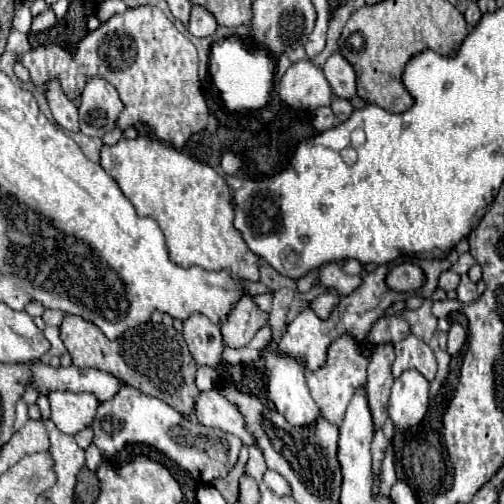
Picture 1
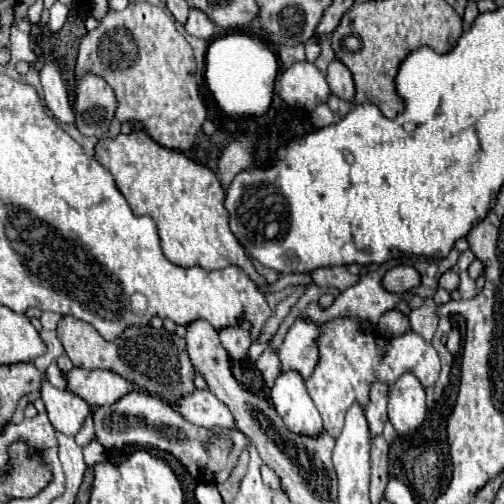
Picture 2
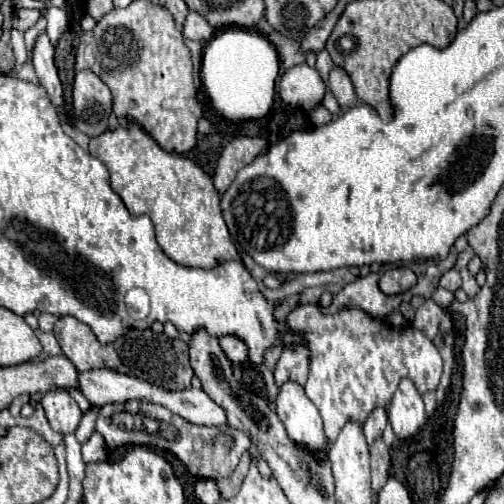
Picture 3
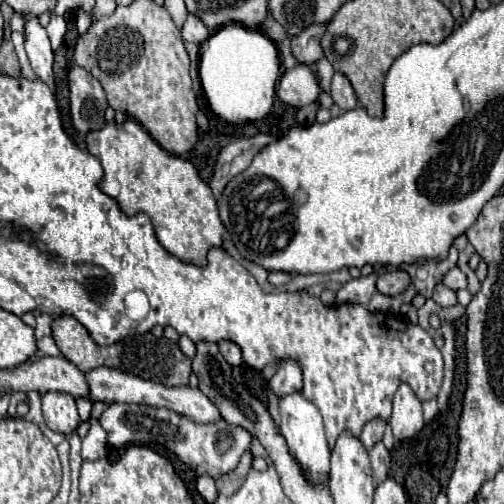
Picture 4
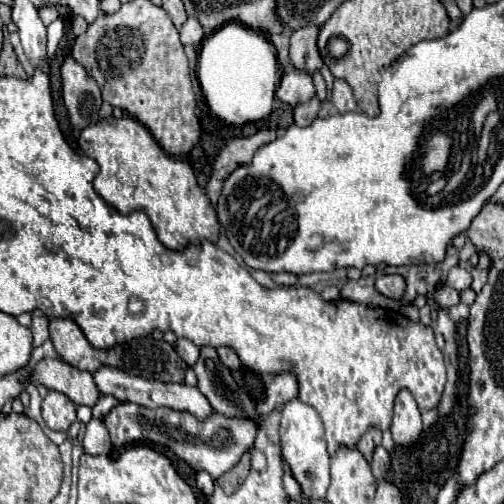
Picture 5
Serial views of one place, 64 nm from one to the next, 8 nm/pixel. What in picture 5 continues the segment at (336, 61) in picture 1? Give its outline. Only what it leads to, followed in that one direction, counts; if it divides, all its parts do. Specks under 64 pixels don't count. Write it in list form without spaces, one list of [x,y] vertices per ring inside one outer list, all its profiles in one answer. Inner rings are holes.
[[[336,78],[334,88],[332,88],[332,102],[338,108],[338,112],[350,112],[356,110],[356,100],[352,94],[352,88],[348,86],[346,80]]]

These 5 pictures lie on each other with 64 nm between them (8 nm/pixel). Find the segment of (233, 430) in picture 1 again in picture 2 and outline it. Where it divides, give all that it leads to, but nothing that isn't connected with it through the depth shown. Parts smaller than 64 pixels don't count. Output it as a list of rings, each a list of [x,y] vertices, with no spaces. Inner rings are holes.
[[[194,390],[190,396],[184,396],[184,400],[180,400],[178,412],[196,426],[236,430],[232,412],[210,390]]]

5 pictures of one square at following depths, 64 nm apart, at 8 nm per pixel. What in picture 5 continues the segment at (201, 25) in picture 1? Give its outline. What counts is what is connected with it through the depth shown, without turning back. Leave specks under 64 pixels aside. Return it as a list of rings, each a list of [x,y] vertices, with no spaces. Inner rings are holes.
[[[188,16],[186,24],[180,28],[180,40],[182,40],[182,44],[194,44],[194,46],[198,46],[204,40],[204,34],[206,32],[204,32],[202,24],[194,16]]]

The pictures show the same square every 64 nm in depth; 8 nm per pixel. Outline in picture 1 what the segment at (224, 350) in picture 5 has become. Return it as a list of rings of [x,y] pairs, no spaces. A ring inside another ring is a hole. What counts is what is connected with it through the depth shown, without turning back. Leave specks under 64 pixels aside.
[[[244,294],[228,314],[226,322],[222,324],[222,338],[224,344],[230,348],[244,348],[256,332],[268,324],[268,312],[260,310],[254,302],[254,296]],[[234,334],[238,338],[234,338]]]

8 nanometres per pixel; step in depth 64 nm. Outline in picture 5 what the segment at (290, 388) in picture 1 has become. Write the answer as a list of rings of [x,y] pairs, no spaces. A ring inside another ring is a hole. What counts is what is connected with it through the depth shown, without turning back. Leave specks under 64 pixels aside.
[[[294,398],[282,406],[280,448],[282,448],[282,458],[290,464],[298,484],[302,486],[302,492],[308,498],[324,498],[330,484],[330,456],[326,452],[322,420],[310,404],[304,404],[302,400]]]

